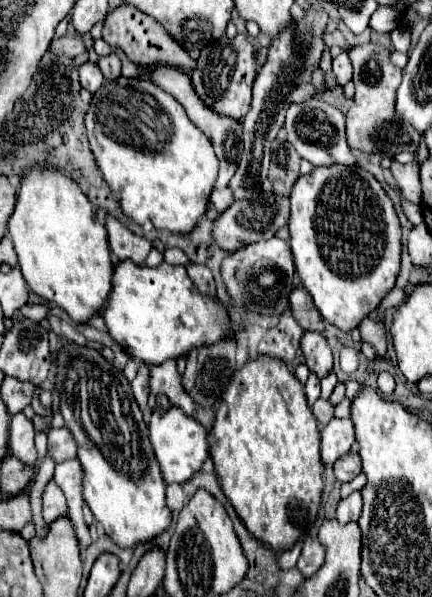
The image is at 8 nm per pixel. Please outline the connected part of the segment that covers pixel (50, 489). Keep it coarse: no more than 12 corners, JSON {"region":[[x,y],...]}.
{"region":[[54,480],[48,482],[42,496],[46,522],[68,516],[62,490]]}

